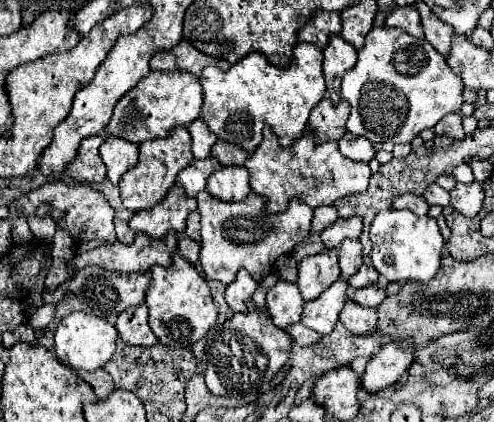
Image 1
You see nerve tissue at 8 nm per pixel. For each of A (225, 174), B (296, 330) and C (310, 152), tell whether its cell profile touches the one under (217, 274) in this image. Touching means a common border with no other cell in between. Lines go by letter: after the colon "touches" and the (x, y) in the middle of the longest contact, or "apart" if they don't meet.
A: touches (225, 200)
B: apart
C: touches (285, 207)

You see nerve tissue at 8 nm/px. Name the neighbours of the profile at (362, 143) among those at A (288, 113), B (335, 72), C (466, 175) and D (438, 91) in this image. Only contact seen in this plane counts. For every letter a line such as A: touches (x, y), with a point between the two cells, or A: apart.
A: apart
B: apart
C: apart
D: touches (361, 136)

